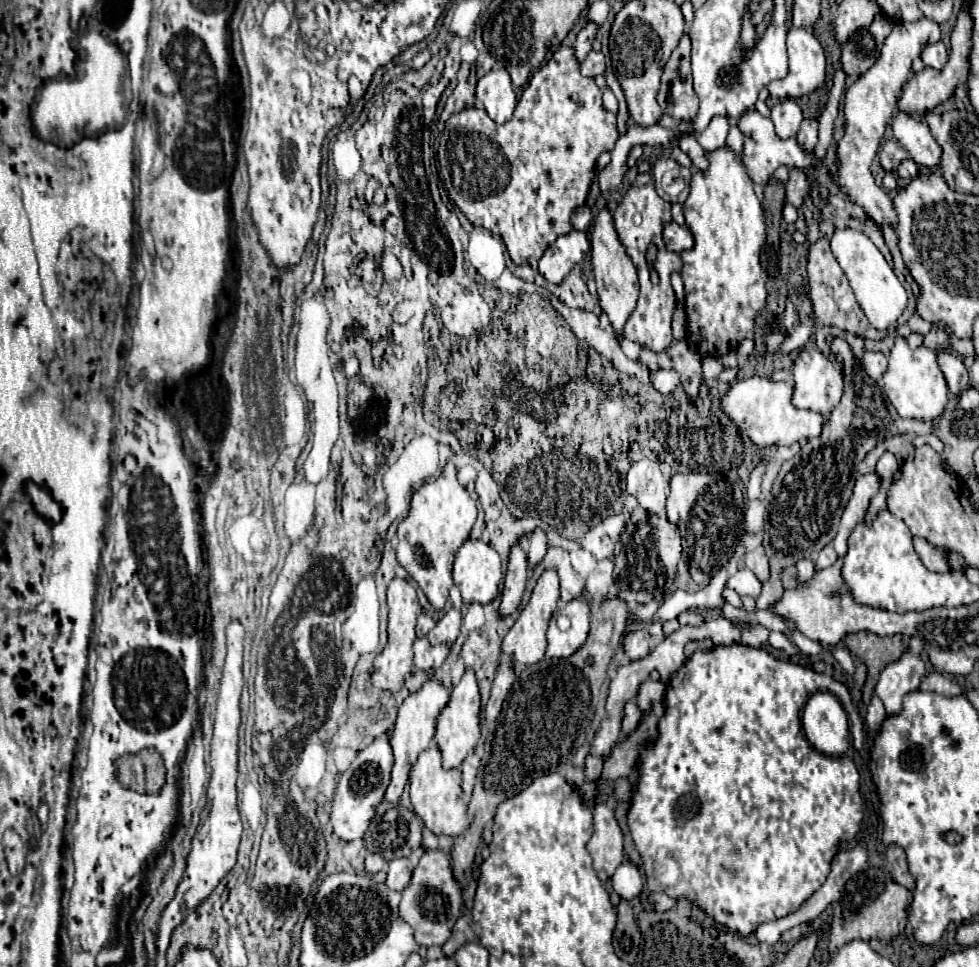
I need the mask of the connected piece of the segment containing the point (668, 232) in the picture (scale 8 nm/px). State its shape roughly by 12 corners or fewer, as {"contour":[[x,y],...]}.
{"contour":[[668,223],[662,231],[670,251],[682,253],[694,247],[690,229]]}

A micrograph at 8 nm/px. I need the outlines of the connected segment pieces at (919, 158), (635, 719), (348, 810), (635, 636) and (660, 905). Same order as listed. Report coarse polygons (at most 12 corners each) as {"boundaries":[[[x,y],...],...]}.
{"boundaries":[[[898,113],[894,137],[918,165],[940,165],[942,151],[926,123]],[[634,701],[626,703],[622,735],[628,737],[640,725],[642,711]],[[388,737],[340,773],[330,815],[342,841],[364,839],[392,773]],[[646,629],[624,637],[630,659],[644,659],[652,649],[652,637]],[[652,893],[658,911],[676,907],[676,899],[664,893]]]}

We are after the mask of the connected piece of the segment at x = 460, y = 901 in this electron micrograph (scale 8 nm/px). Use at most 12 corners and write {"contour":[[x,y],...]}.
{"contour":[[424,851],[400,917],[442,947],[464,915],[446,851]]}

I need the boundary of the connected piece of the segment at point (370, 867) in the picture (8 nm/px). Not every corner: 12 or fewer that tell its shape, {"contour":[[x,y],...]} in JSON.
{"contour":[[382,855],[366,857],[366,871],[378,873],[386,867]]}

